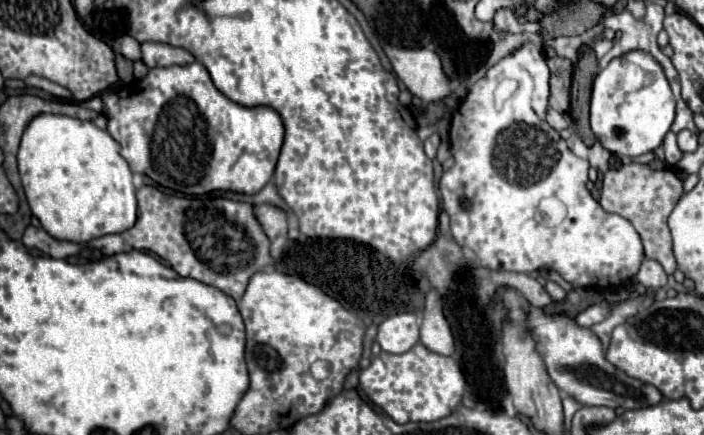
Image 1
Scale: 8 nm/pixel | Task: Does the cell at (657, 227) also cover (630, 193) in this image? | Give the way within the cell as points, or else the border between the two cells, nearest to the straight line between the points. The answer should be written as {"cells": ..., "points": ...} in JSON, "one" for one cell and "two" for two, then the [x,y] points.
{"cells":"one","points":[[647,223]]}

